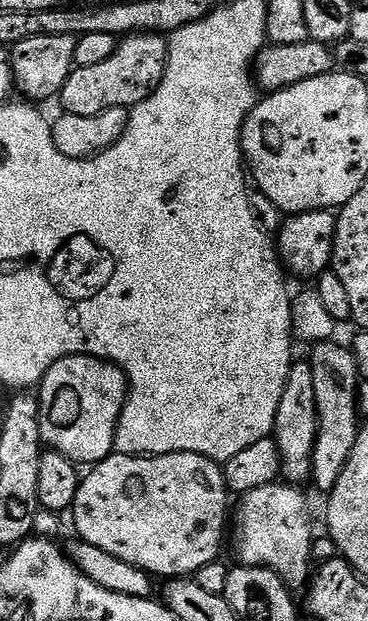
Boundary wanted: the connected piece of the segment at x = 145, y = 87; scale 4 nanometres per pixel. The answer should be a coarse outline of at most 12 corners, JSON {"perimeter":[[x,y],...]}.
{"perimeter":[[127,35],[76,67],[58,104],[73,115],[140,105],[167,70],[166,36]]}

